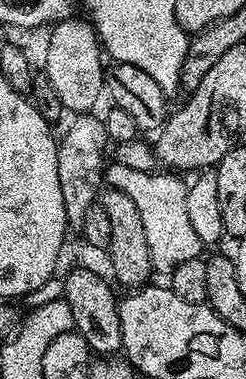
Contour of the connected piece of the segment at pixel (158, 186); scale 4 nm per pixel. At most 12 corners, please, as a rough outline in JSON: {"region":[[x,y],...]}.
{"region":[[110,161],[104,181],[131,196],[159,275],[202,257],[173,172]]}

